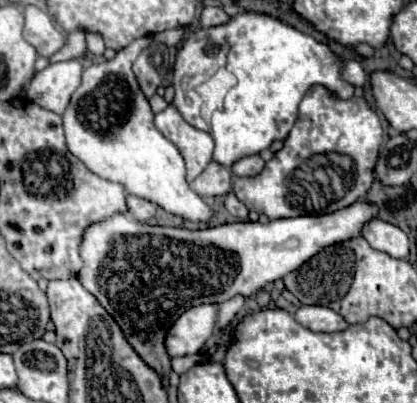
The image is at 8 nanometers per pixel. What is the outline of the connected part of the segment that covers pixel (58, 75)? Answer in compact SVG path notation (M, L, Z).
M77 59L51 63L47 69L39 71L33 77L27 89L27 99L41 105L47 111L63 115L71 95L81 85L81 75L83 63Z

